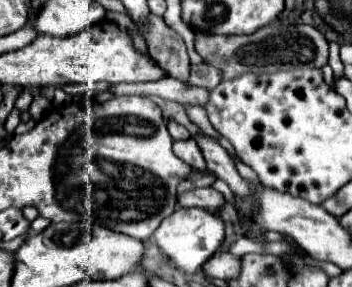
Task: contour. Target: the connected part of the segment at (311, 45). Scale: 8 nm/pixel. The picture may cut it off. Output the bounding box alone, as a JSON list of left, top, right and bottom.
[195,21,327,81]

